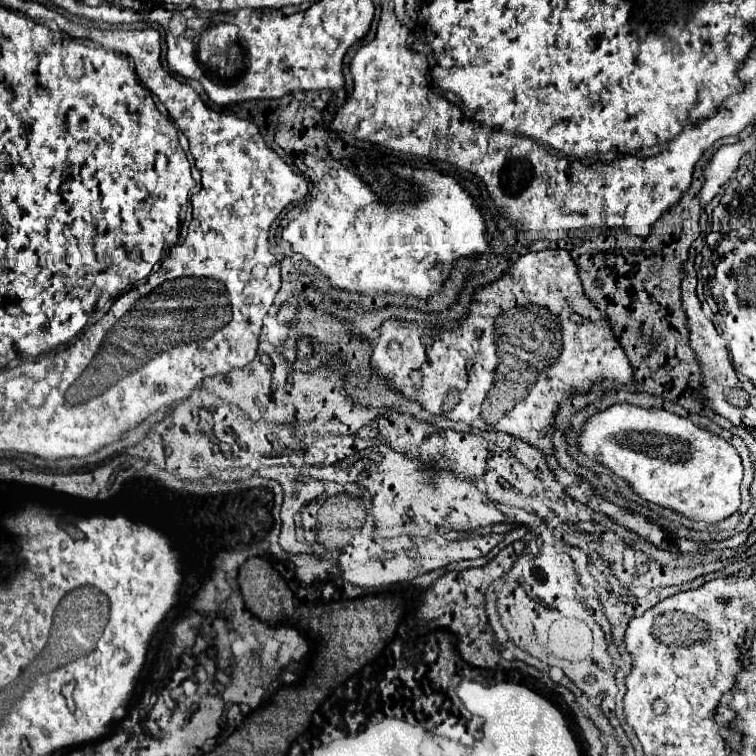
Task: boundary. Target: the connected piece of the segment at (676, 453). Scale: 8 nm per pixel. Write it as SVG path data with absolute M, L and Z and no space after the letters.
M616 403L610 409L594 415L582 431L580 437L582 451L600 463L604 463L608 469L612 469L616 475L624 477L632 489L642 495L644 499L670 507L684 517L714 523L720 519L730 517L740 507L740 481L742 481L742 461L738 451L726 443L722 437L696 427L690 419L678 417L670 411L648 411L636 405L628 403Z

